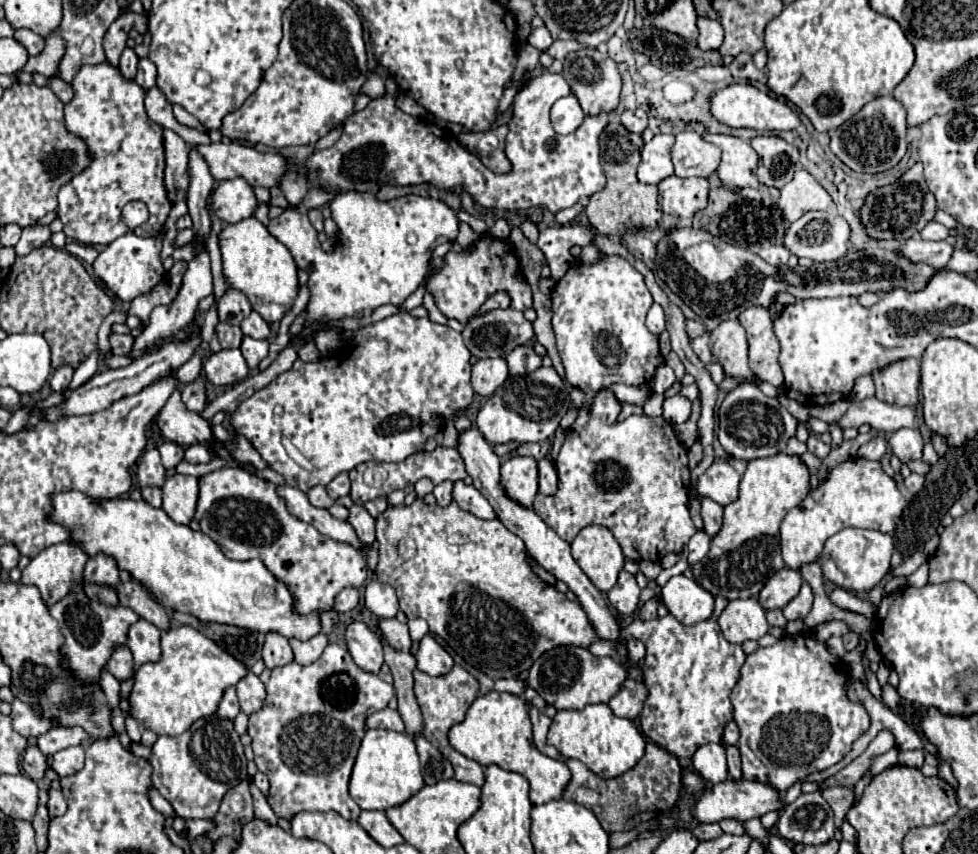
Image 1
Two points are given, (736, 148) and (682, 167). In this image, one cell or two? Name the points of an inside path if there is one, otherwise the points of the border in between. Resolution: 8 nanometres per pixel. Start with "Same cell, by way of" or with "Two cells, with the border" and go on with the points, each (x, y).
Two cells, with the border (702, 134), (702, 136), (709, 143), (714, 143), (722, 151), (721, 162), (719, 168), (717, 169), (717, 172)

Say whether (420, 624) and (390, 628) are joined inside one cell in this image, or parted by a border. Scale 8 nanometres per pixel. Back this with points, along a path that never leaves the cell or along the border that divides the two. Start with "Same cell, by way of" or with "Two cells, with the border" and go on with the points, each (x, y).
Two cells, with the border (407, 624), (410, 637), (412, 641), (414, 641)

